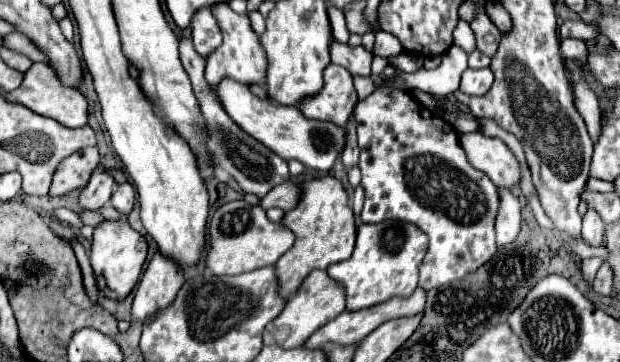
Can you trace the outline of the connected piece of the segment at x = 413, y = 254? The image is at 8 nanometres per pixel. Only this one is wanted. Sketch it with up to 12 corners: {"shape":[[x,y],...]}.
{"shape":[[361,224],[349,260],[327,266],[349,312],[417,288],[427,236]]}

